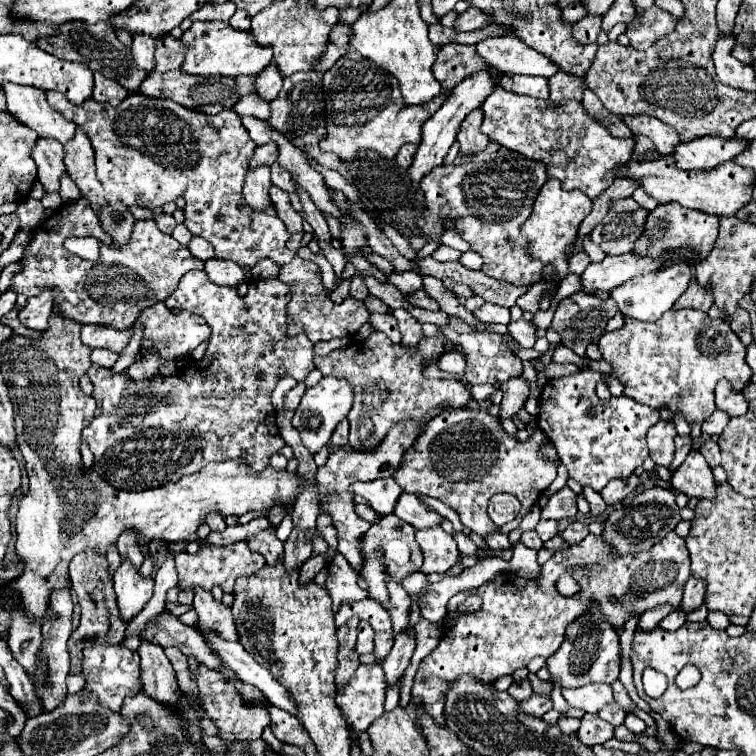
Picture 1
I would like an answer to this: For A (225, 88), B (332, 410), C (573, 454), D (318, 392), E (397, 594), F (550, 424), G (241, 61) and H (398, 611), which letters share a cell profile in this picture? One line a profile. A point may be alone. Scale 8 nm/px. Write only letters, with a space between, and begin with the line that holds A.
A
B D
C F
E H
G

